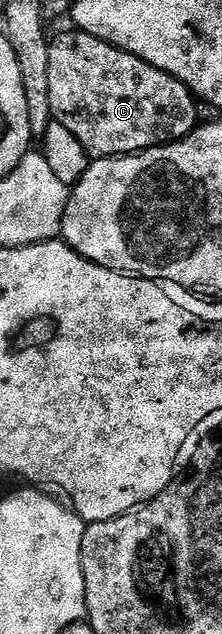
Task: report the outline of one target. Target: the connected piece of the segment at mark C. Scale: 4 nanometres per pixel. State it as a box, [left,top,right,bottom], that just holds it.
[50,29,197,159]

